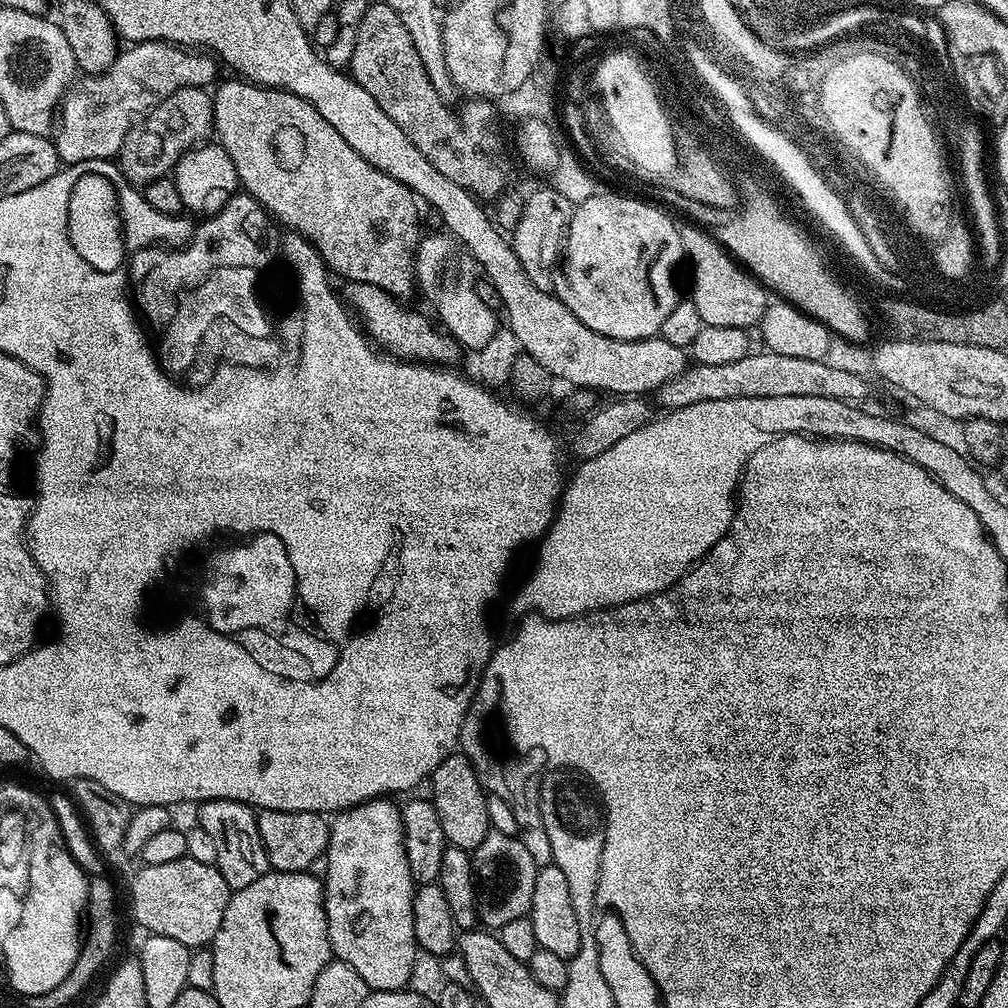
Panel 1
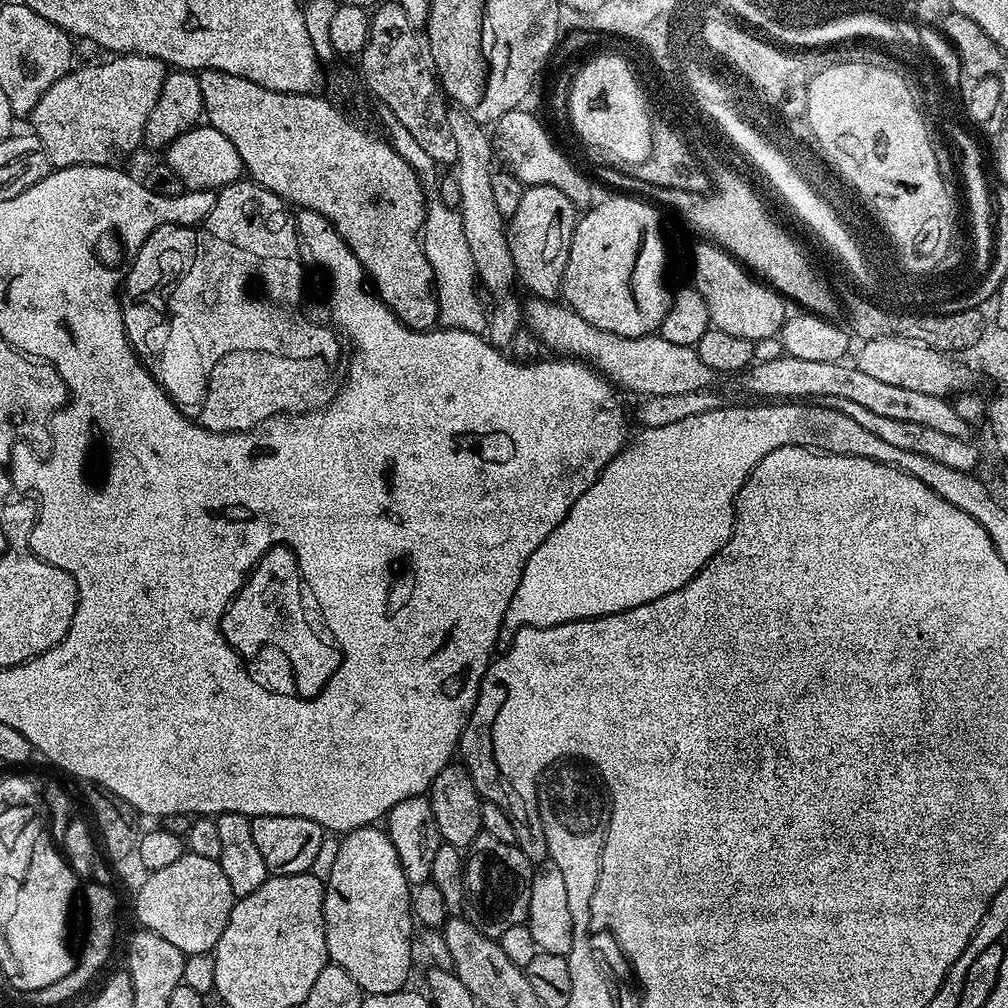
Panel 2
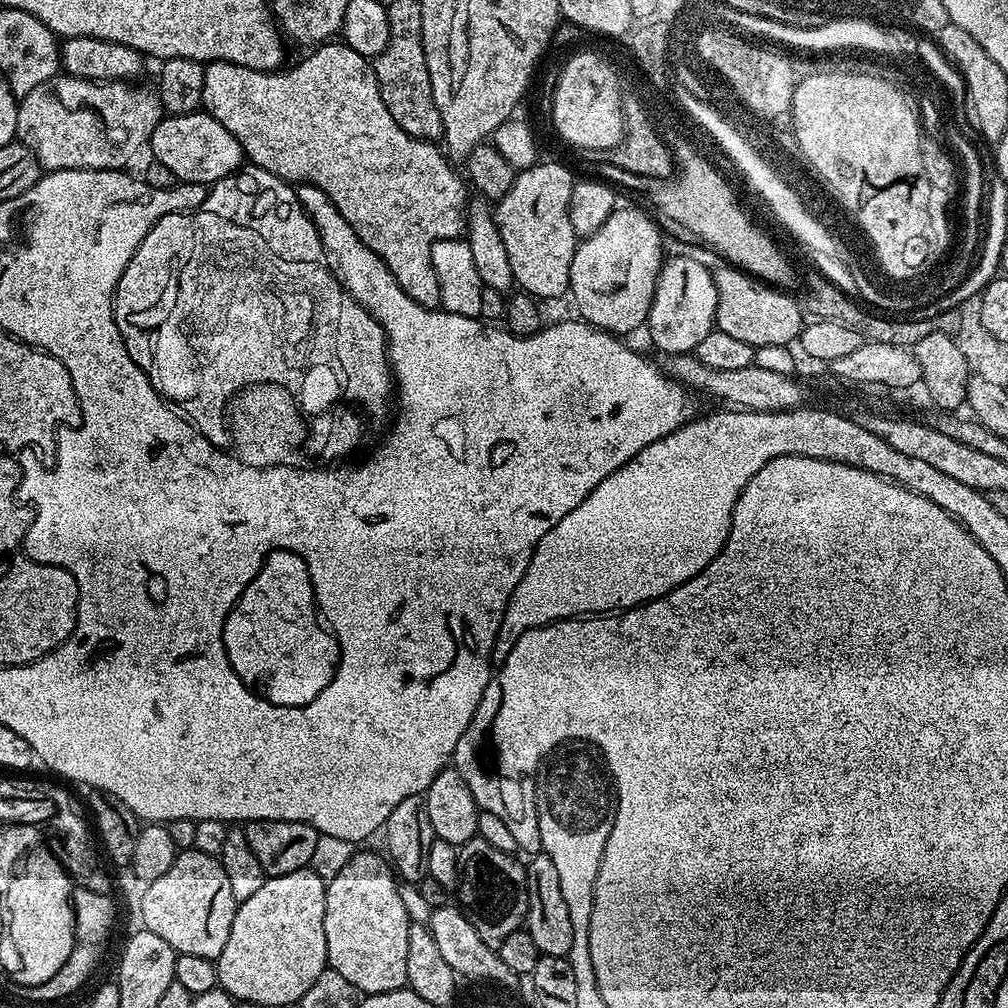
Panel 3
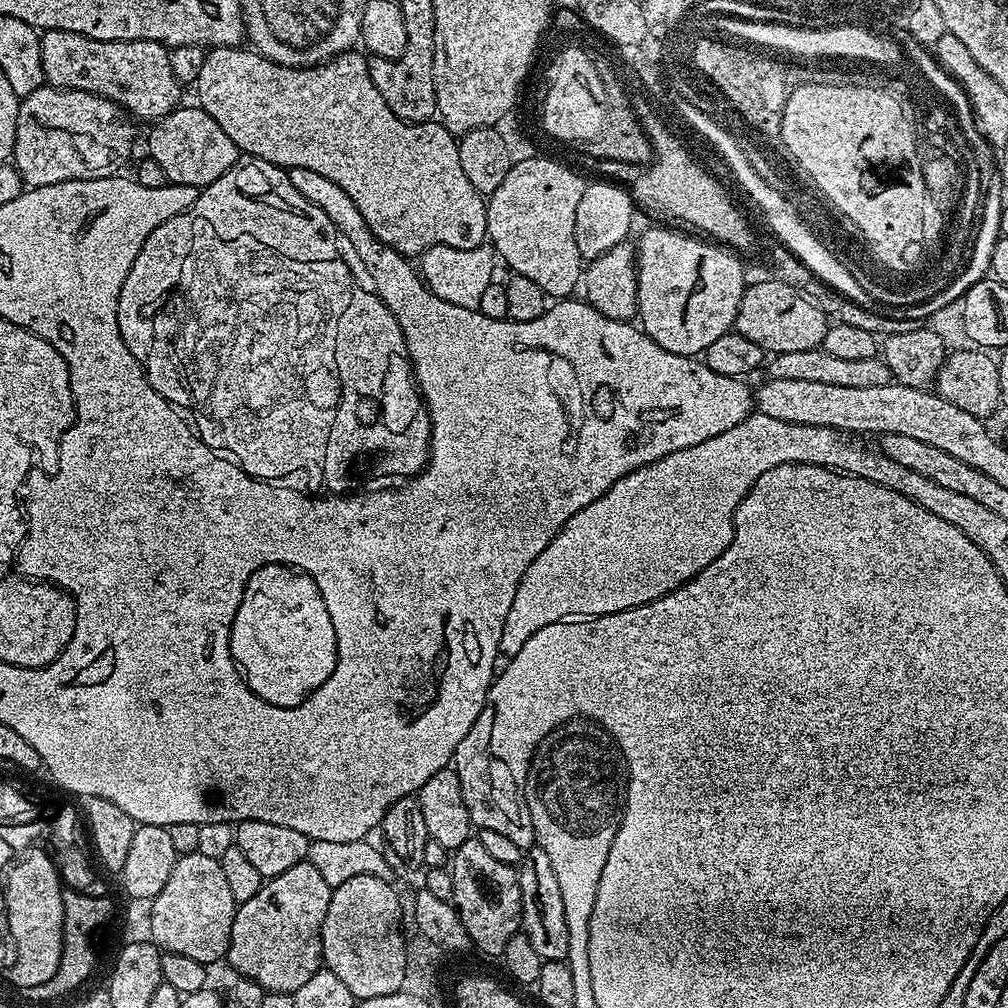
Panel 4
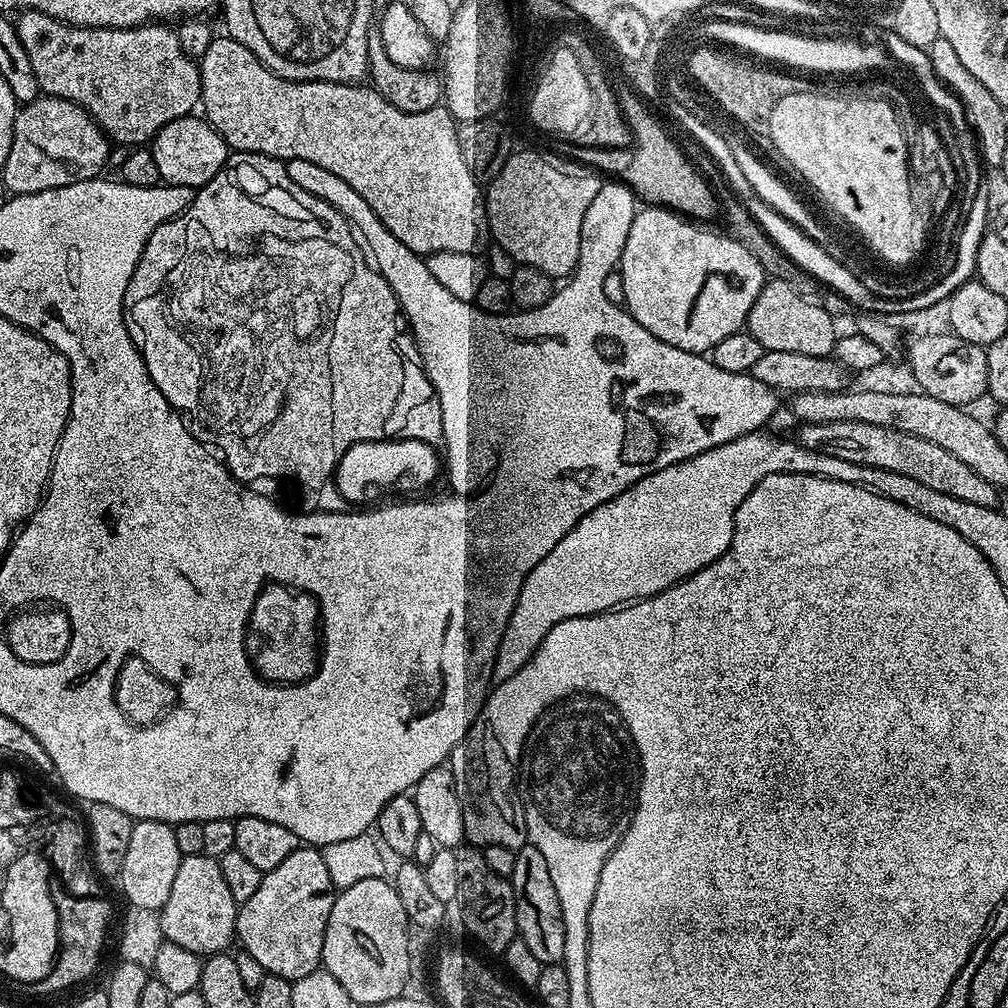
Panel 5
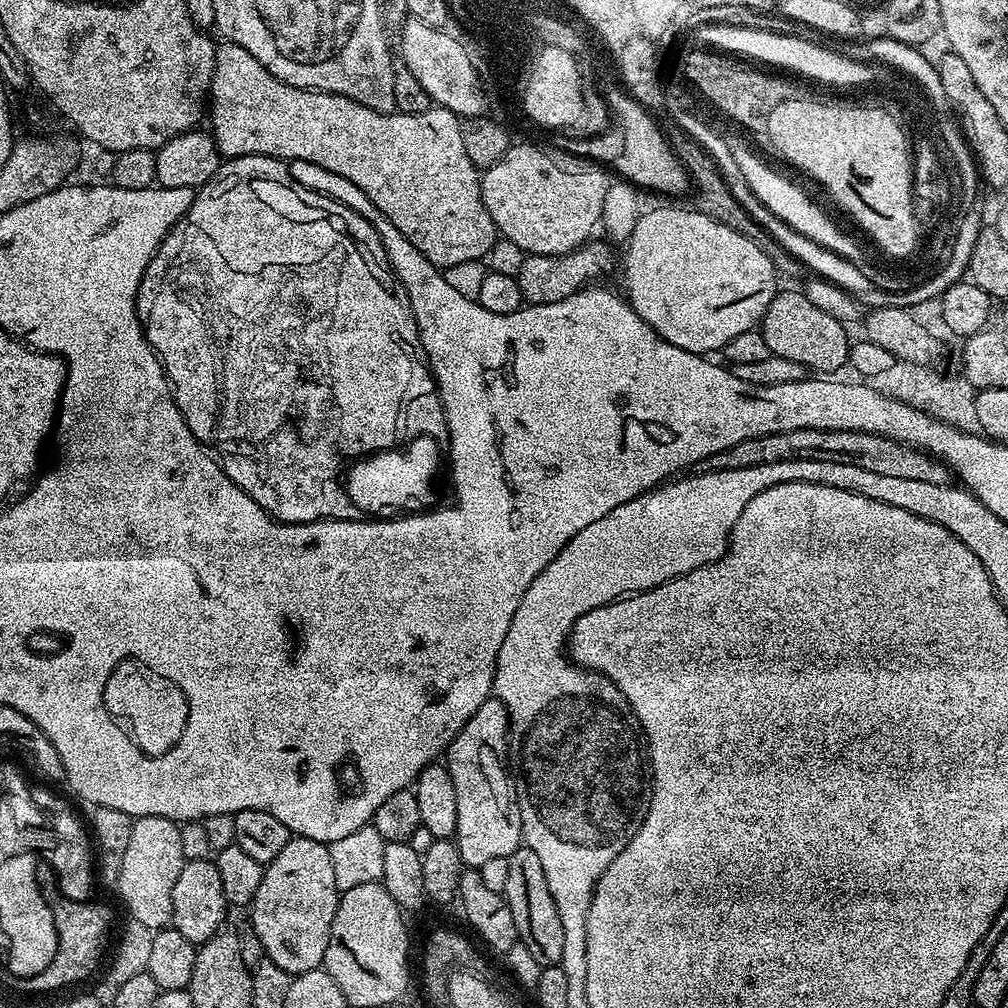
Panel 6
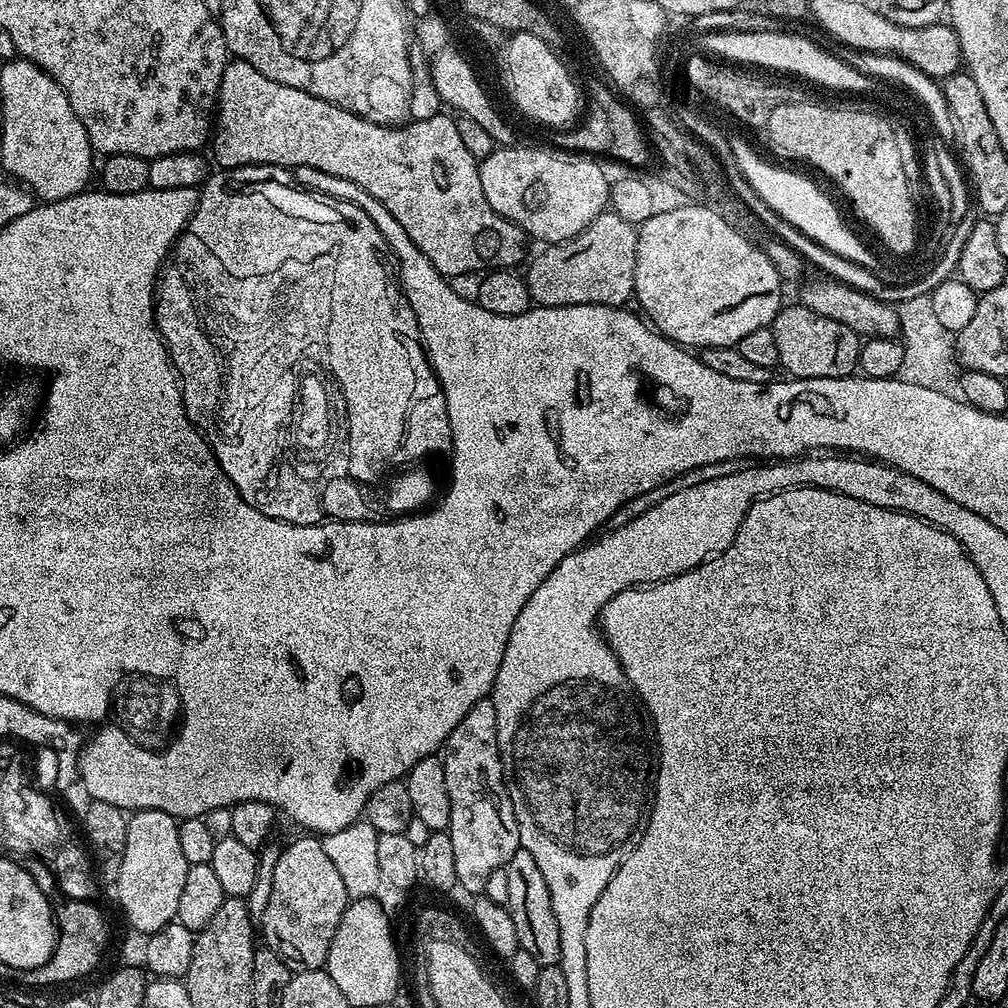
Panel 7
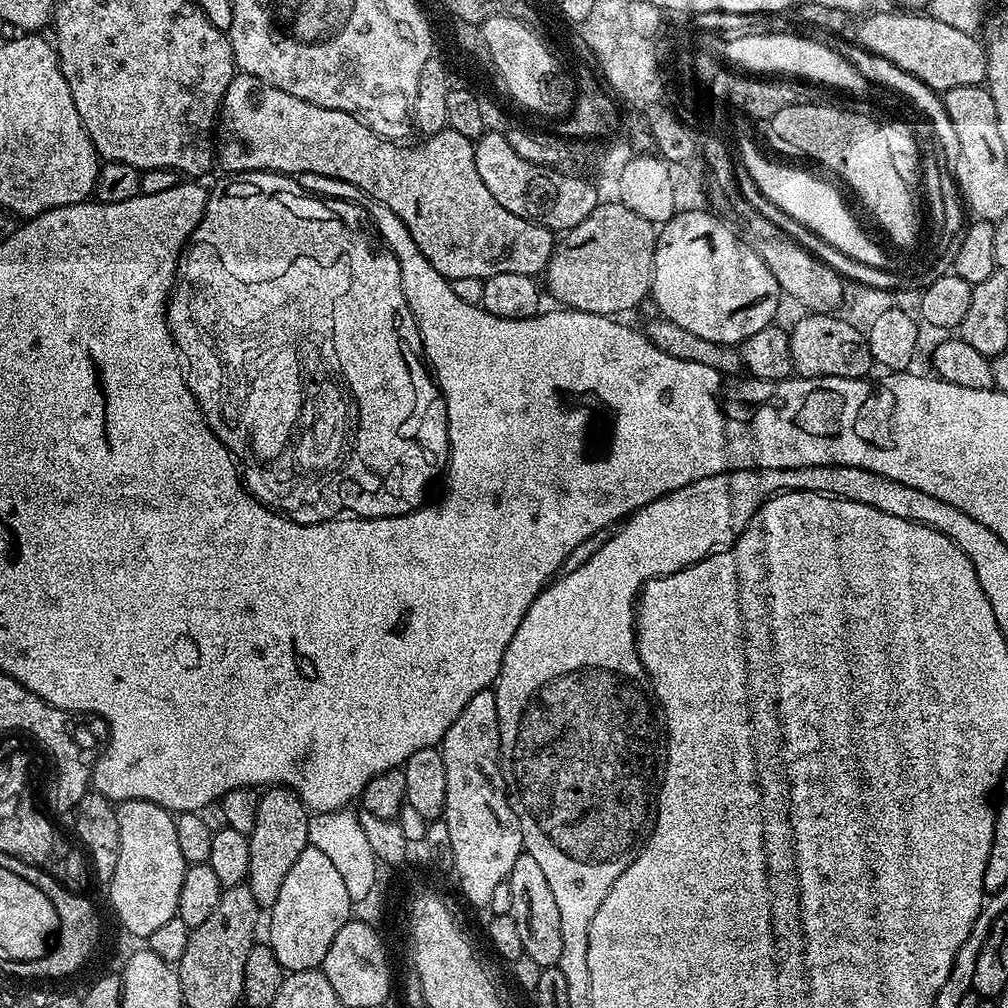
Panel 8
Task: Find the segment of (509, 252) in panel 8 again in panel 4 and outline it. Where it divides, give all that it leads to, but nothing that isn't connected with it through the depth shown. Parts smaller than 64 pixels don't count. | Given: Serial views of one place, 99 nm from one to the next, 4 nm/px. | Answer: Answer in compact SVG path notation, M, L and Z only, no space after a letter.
M244 46L210 48L205 51L202 70L198 70L194 81L195 88L197 94L200 95L199 107L204 108L206 114L210 114L210 118L214 118L214 122L218 122L218 126L222 126L222 130L226 130L226 134L230 134L230 138L245 157L265 160L285 170L289 168L314 170L317 174L330 178L330 182L338 182L338 186L342 186L342 190L346 190L346 195L352 199L354 206L358 206L368 229L379 240L386 242L386 246L398 250L403 256L416 258L427 248L433 248L439 244L454 246L458 250L474 250L479 244L485 243L488 235L488 223L486 222L488 205L485 197L481 196L478 190L474 190L474 186L470 186L466 173L462 171L462 162L458 162L457 137L435 119L425 120L422 124L408 124L402 118L398 118L394 114L394 110L390 110L390 106L386 106L386 102L382 102L382 94L378 94L378 86L374 86L374 82L370 78L368 60L359 51L343 52L340 56L334 56L331 60L324 60L309 68L291 68L267 60L259 52L249 50Z

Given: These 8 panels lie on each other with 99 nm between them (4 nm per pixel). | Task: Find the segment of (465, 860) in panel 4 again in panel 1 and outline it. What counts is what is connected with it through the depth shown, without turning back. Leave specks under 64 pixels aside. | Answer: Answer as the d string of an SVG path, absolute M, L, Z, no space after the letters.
M489 830L486 838L482 838L480 845L471 853L471 860L476 891L476 915L485 929L498 930L506 926L506 922L514 922L514 918L522 918L531 913L538 867L519 836Z

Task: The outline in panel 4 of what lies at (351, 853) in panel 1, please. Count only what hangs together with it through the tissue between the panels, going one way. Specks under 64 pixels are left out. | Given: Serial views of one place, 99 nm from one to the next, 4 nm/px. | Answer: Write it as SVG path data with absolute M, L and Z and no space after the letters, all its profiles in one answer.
M356 876L333 887L332 897L322 922L323 967L338 974L357 1001L382 998L400 991L406 973L407 950L400 922L397 889L372 876Z

